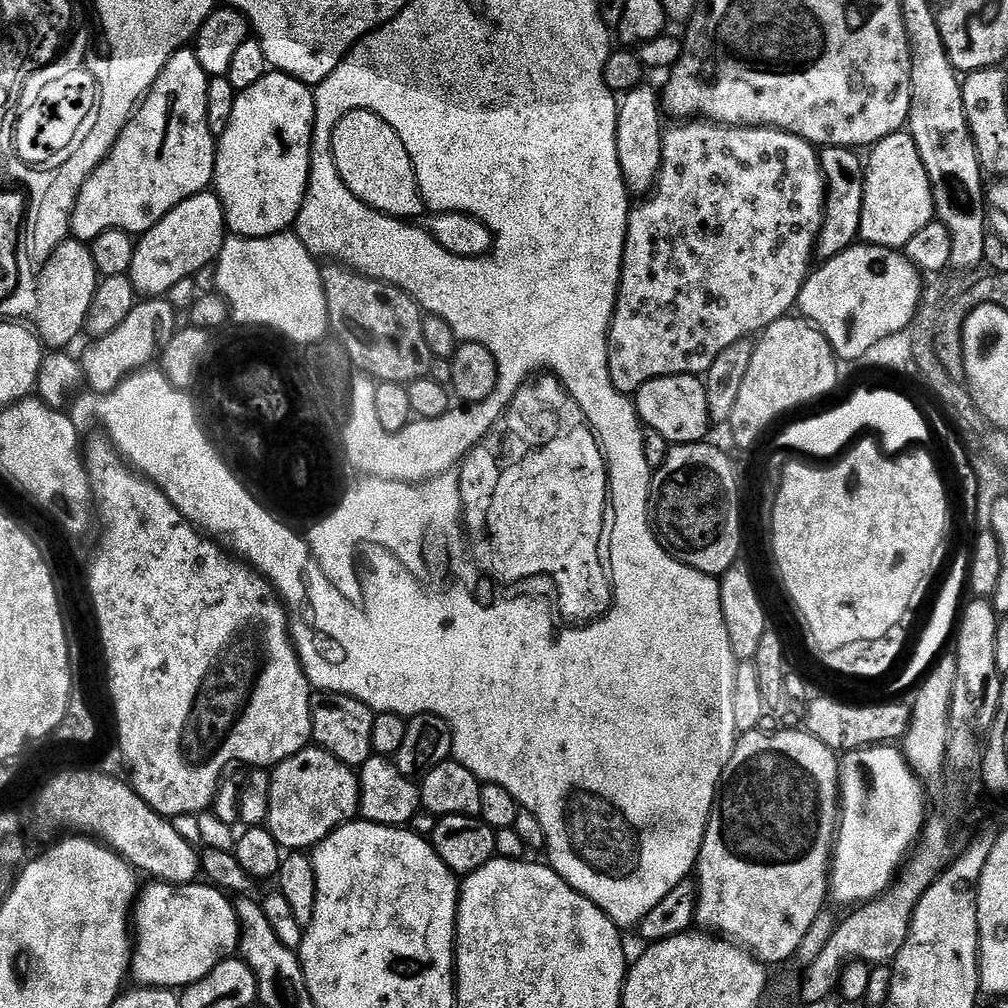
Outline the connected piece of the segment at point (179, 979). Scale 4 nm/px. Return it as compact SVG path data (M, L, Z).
M152 882L149 885L143 889L134 909L134 951L130 972L133 977L136 975L137 985L183 990L206 978L214 966L229 959L239 949L240 920L236 917L233 901L221 889L207 882L182 885Z

